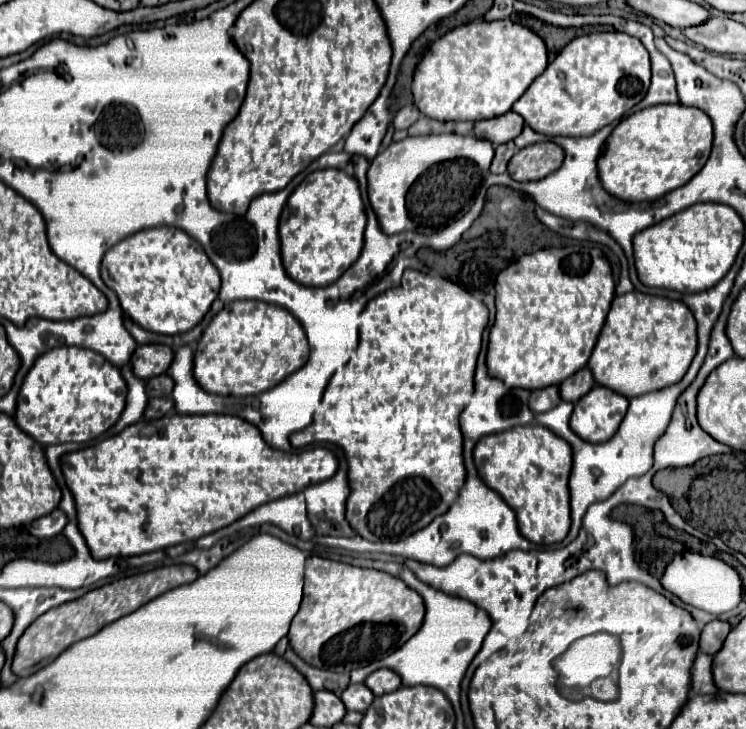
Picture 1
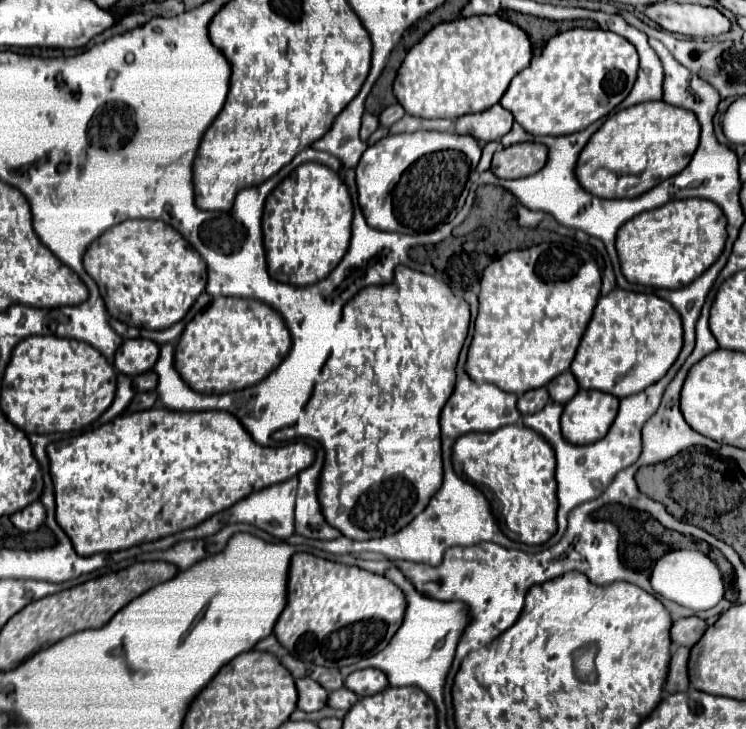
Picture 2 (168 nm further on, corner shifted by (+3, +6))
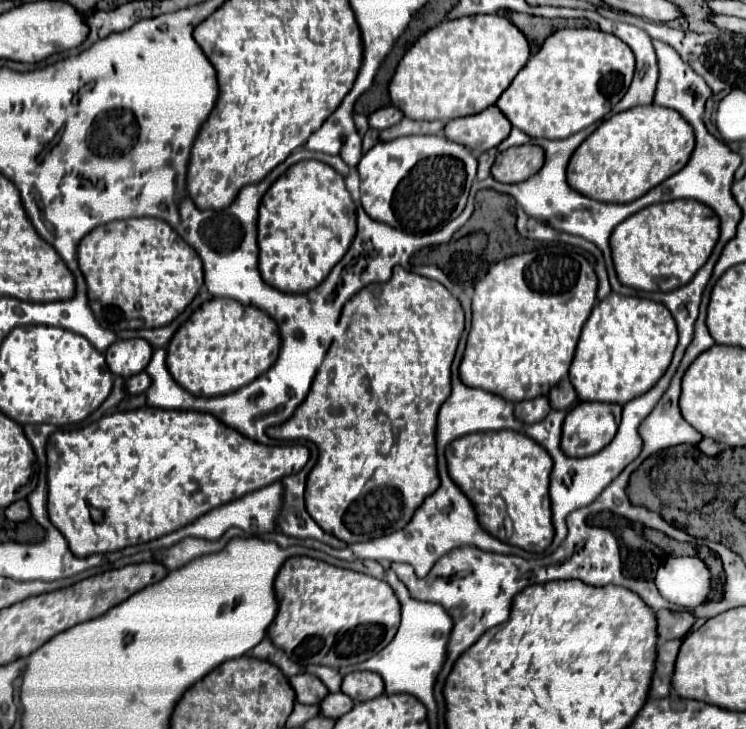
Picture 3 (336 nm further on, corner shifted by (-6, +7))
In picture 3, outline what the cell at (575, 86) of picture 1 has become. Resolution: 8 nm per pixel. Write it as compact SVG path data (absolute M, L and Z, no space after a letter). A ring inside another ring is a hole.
M560 29L530 57L496 105L514 127L530 137L566 139L610 113L610 107L630 89L634 69L632 49L616 35L598 29Z

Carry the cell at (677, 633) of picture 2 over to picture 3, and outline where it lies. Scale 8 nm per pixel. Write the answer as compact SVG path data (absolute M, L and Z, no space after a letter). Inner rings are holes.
M658 611L658 637L660 641L684 639L696 617L690 611Z

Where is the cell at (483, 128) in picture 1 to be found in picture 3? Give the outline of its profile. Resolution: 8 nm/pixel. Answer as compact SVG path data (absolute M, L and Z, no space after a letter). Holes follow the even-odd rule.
M488 107L482 113L448 121L444 133L450 141L470 147L476 155L500 145L510 135L512 123L496 107Z

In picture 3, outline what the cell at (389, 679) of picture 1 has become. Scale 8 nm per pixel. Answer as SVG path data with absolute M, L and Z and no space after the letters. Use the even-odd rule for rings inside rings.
M354 671L344 677L342 693L354 697L354 701L368 701L384 693L384 681L372 671Z

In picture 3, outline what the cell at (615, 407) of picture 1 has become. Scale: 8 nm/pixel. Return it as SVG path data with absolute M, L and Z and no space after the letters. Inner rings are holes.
M582 401L568 411L562 427L562 449L570 457L586 457L606 447L618 429L620 405Z

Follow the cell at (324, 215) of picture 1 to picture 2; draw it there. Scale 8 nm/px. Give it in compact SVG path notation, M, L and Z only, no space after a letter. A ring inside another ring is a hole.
M323 164L297 166L265 202L261 228L269 276L291 286L309 286L327 278L349 248L351 220L353 204L345 182Z

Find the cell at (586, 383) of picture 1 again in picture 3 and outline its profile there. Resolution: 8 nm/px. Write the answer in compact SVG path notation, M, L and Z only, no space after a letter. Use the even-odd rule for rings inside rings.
M564 377L562 383L554 385L554 389L550 389L548 399L550 399L552 409L568 409L572 403L576 403L578 395L576 395L576 391L574 391L570 379Z

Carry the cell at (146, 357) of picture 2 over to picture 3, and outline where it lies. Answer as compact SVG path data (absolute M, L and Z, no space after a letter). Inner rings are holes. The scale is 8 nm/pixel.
M128 339L116 341L104 353L106 363L114 375L132 377L146 369L152 359L152 345L146 339Z

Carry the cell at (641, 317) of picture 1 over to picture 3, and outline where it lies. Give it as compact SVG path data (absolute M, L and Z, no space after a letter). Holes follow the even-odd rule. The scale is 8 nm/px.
M610 293L594 305L570 365L570 381L582 401L602 401L624 405L644 395L666 373L678 345L678 327L666 305Z

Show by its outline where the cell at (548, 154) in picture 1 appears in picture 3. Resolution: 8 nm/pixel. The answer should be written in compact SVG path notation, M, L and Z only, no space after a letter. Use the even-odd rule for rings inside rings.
M520 145L500 151L492 167L492 177L500 183L520 183L530 179L544 165L544 149L538 145Z

